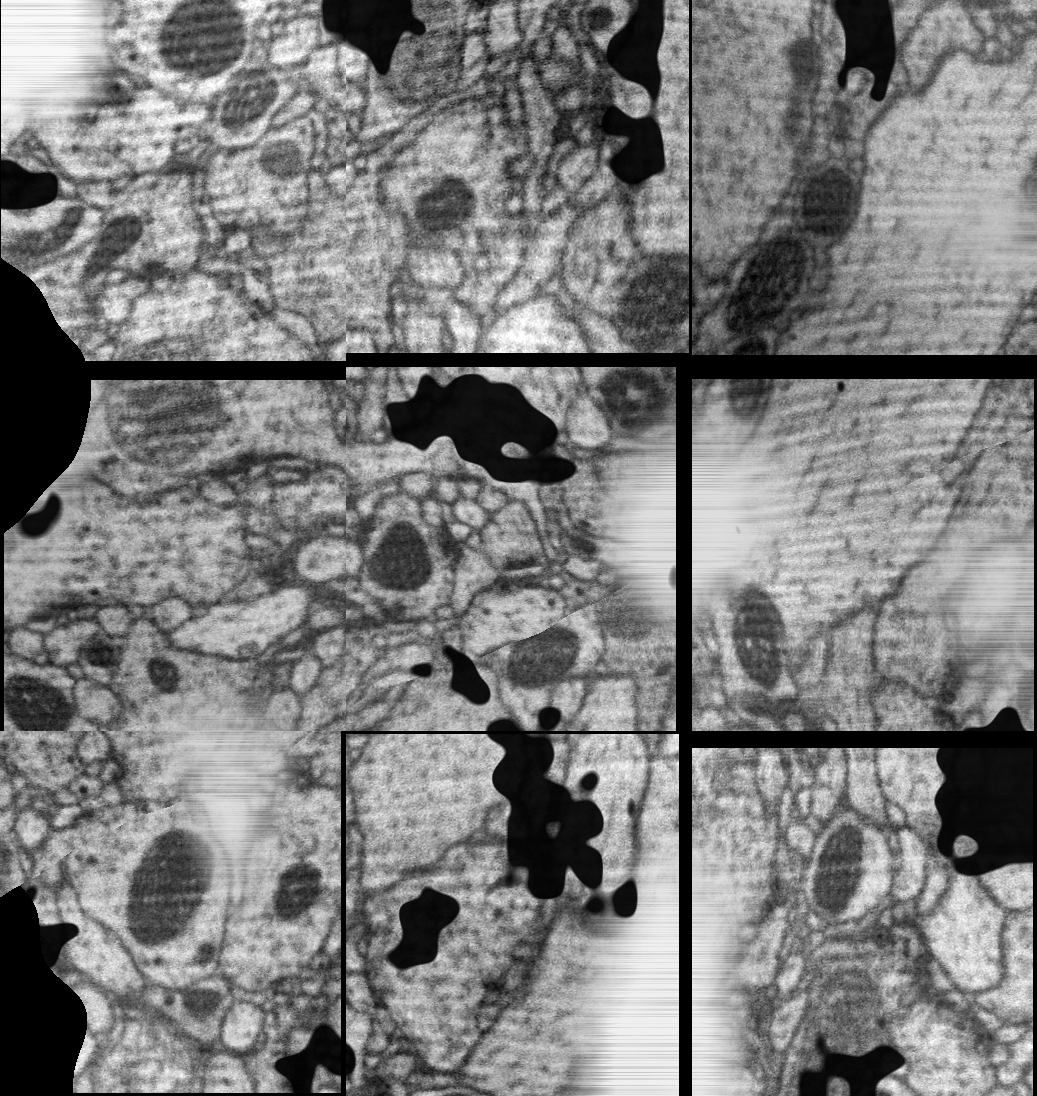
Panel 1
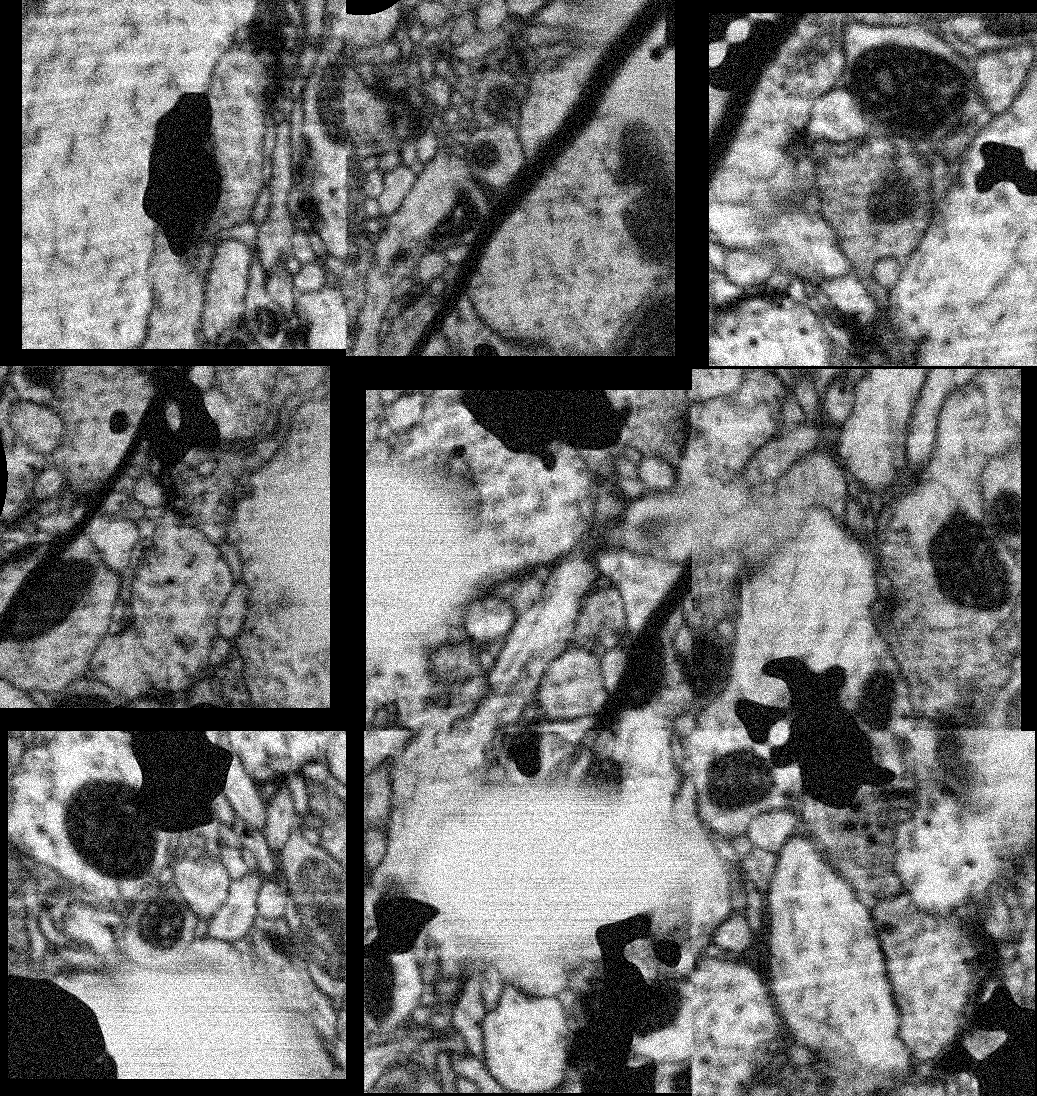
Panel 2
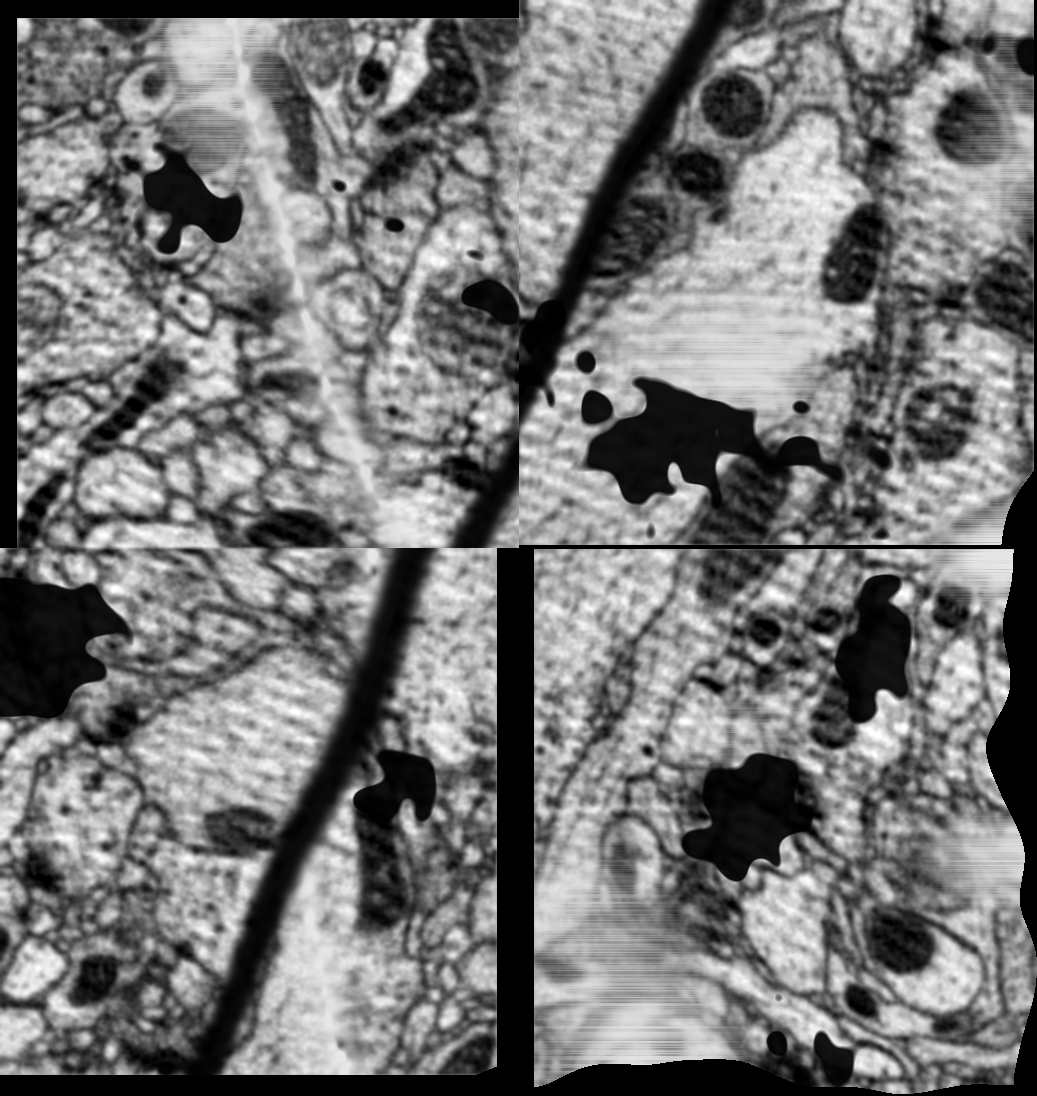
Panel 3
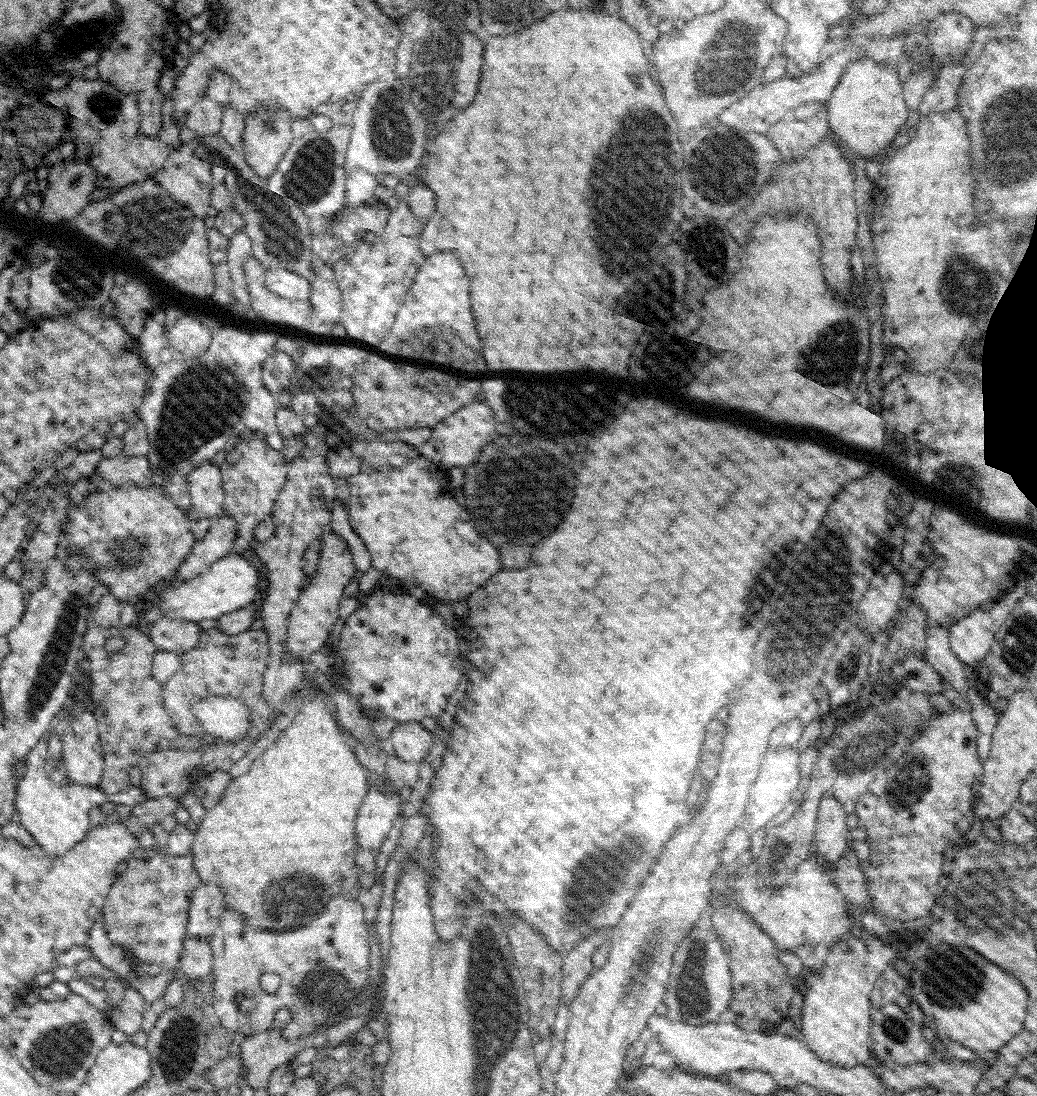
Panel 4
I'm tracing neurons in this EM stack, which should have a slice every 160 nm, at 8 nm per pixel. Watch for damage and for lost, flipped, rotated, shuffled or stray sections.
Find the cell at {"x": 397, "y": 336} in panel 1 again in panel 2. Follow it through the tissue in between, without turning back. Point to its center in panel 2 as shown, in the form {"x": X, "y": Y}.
{"x": 688, "y": 543}

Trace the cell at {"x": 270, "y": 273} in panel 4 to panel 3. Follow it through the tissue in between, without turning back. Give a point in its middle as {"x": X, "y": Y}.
{"x": 307, "y": 217}

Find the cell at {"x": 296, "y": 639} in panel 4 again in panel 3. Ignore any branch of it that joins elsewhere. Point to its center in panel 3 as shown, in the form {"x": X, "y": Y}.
{"x": 300, "y": 563}

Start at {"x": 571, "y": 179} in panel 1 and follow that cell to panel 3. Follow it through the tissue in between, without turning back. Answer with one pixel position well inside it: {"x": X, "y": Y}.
{"x": 475, "y": 158}

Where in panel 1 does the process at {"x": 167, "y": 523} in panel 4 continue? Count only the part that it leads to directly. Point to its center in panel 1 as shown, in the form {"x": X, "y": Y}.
{"x": 323, "y": 559}

